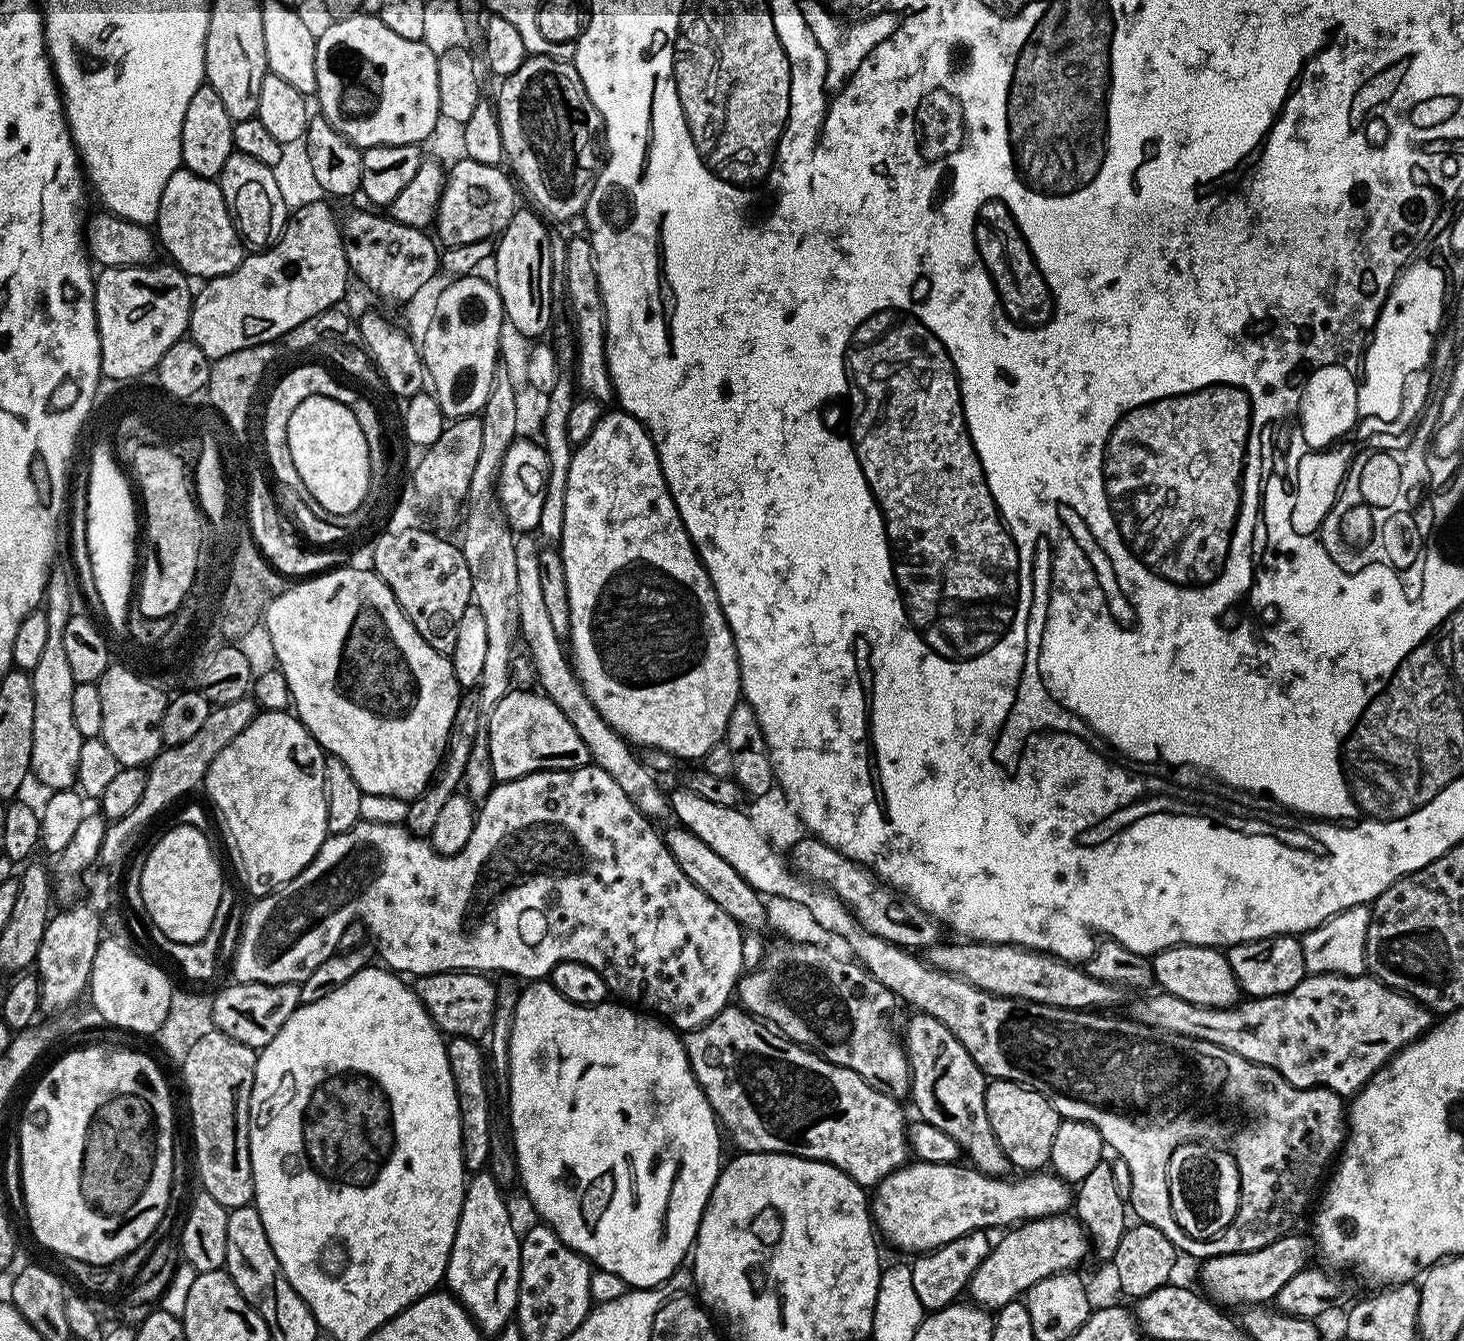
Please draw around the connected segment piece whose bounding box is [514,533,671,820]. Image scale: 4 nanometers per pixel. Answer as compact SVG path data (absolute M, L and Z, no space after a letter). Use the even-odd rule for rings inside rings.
M521 533L515 537L514 563L518 565L518 610L520 622L519 635L528 643L528 648L536 662L536 672L540 675L539 687L543 695L550 697L554 703L570 718L574 730L582 734L582 742L592 755L591 763L595 767L606 770L618 786L622 786L625 794L634 802L635 806L650 820L668 818L671 815L671 803L667 793L662 792L655 778L655 773L632 752L633 745L616 731L612 725L606 723L600 711L590 702L586 690L580 685L580 679L570 663L569 653L562 645L561 637L557 636L554 625L550 623L550 613L546 610L542 594L542 570L540 569L540 553L542 544L535 535Z

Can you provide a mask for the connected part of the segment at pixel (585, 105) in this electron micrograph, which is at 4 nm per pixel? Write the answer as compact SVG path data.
M529 55L514 74L503 77L501 84L504 85L500 93L494 96L494 107L502 130L504 158L514 173L515 183L549 221L572 220L575 216L577 219L583 213L602 167L604 119L598 114L594 102L590 102L590 94L586 94L586 86L582 86L582 78L578 78L575 63L555 56Z

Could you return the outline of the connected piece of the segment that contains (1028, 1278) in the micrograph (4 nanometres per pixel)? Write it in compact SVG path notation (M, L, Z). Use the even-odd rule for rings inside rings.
M1072 1214L1025 1220L1009 1227L1004 1234L1000 1241L995 1241L992 1253L974 1270L974 1278L968 1283L967 1295L988 1310L998 1310L1011 1300L1023 1297L1042 1278L1079 1269L1079 1264L1090 1256L1088 1233Z

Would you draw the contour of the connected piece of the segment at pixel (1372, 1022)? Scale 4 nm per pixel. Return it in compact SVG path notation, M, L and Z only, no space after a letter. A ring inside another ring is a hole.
M1371 974L1363 976L1305 975L1294 990L1281 996L1257 996L1244 998L1231 1008L1211 1008L1186 1002L1174 994L1160 990L1157 996L1144 994L1141 1000L1127 1005L1127 1019L1157 1028L1170 1034L1182 1034L1198 1038L1202 1042L1214 1042L1242 1058L1267 1068L1273 1068L1286 1082L1296 1088L1328 1088L1342 1098L1351 1098L1364 1087L1365 1082L1407 1044L1413 1044L1434 1023L1434 1016L1422 1004L1417 1004L1403 992L1395 992Z

